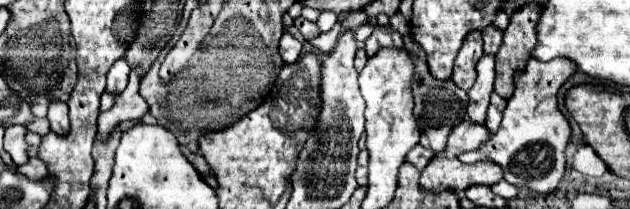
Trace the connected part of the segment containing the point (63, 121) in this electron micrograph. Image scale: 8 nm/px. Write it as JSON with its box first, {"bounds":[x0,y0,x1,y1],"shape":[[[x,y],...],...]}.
{"bounds":[48,102,70,136],"shape":[[[54,102],[54,106],[50,106],[48,110],[48,122],[50,122],[50,130],[64,136],[70,132],[70,118],[68,118],[68,106],[64,102]]]}

